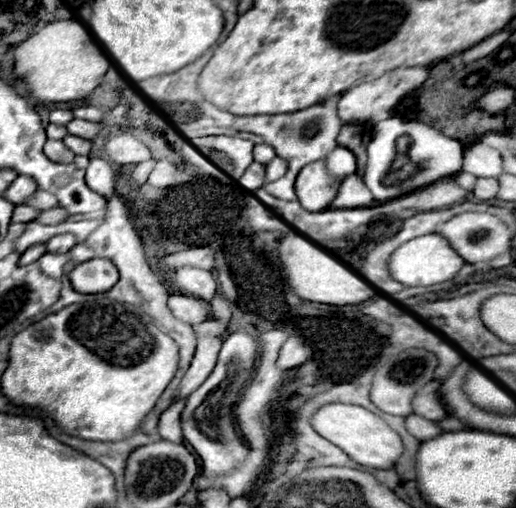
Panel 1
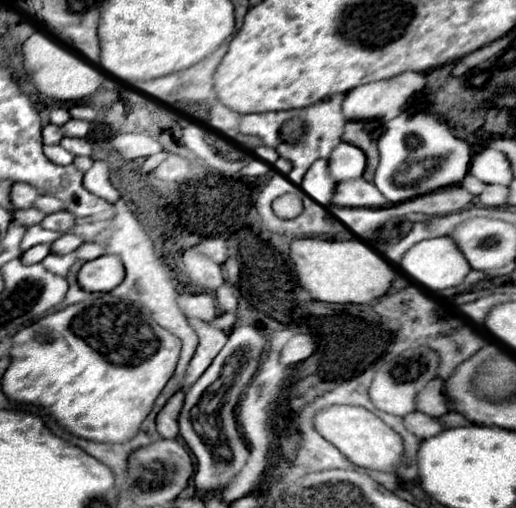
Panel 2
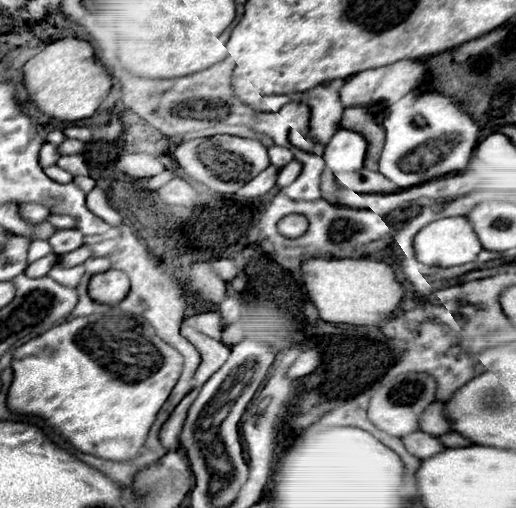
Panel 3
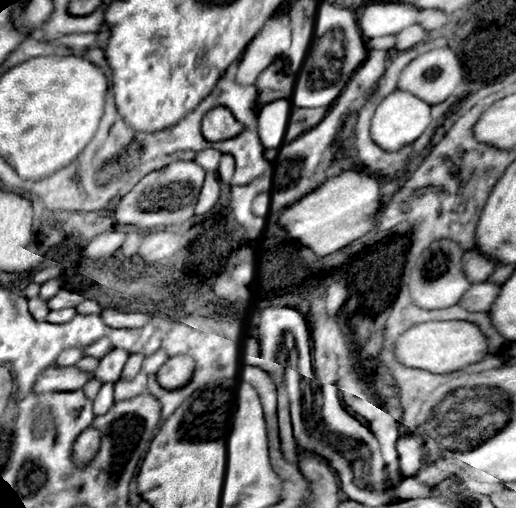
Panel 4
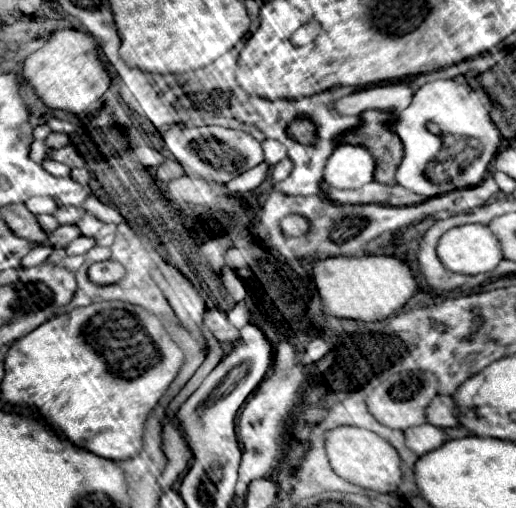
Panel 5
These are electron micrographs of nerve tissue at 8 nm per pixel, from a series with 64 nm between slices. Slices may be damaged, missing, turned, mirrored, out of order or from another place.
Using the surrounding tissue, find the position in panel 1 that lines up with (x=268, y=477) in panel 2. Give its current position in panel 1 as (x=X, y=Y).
(x=269, y=477)

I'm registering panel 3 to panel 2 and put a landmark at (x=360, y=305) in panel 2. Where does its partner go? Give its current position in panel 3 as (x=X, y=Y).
(x=358, y=324)

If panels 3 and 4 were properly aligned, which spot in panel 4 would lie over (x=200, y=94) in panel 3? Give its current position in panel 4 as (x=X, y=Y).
(x=104, y=155)

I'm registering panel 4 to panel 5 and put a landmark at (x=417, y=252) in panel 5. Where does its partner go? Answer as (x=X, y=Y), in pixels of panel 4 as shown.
(x=365, y=149)

